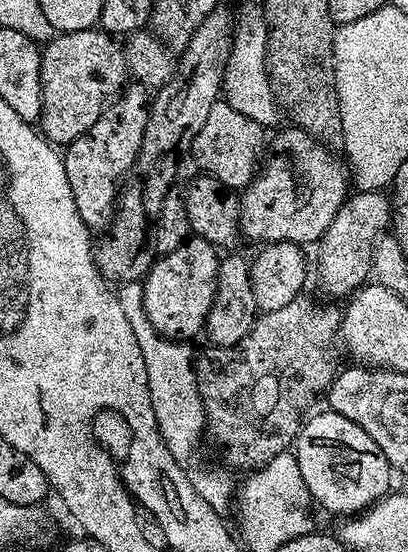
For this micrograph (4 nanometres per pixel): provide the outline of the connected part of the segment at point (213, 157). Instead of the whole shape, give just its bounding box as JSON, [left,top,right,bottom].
[190,101,264,188]

